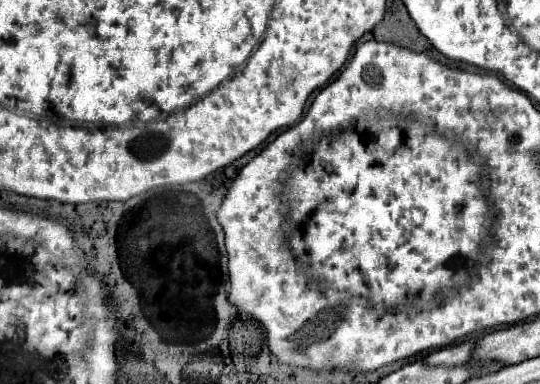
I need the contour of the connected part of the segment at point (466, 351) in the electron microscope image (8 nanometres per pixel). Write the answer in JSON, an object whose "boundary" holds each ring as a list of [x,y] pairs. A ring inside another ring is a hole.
{"boundary":[[[475,340],[463,342],[463,344],[457,344],[457,346],[435,350],[429,356],[425,356],[423,362],[431,364],[431,366],[443,366],[443,368],[459,366],[459,364],[463,364],[463,362],[467,362],[471,358],[473,348],[475,348]]]}

